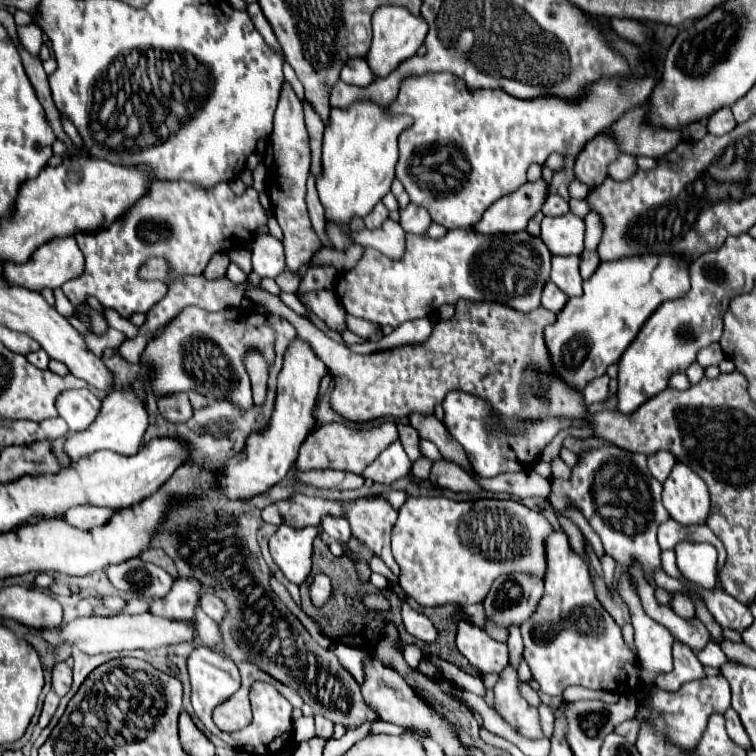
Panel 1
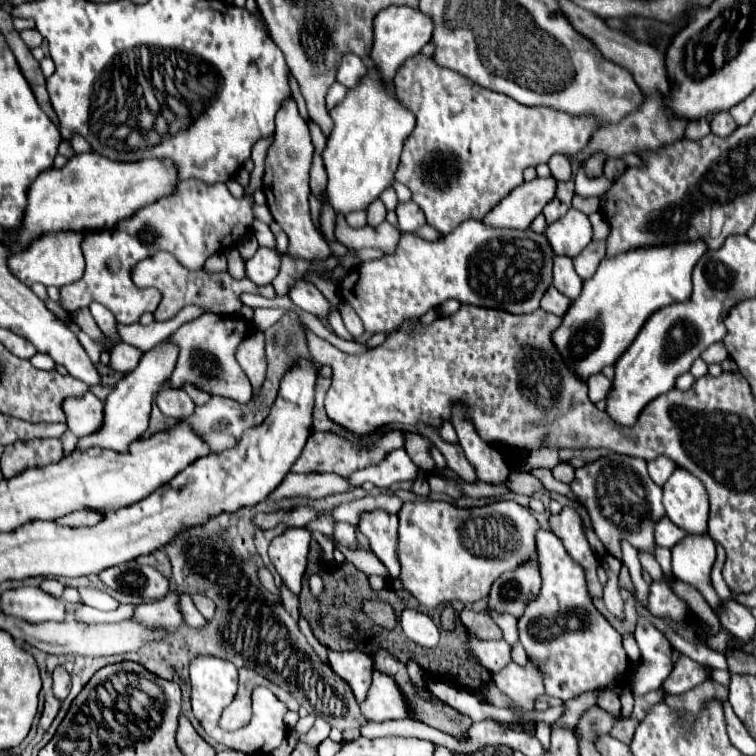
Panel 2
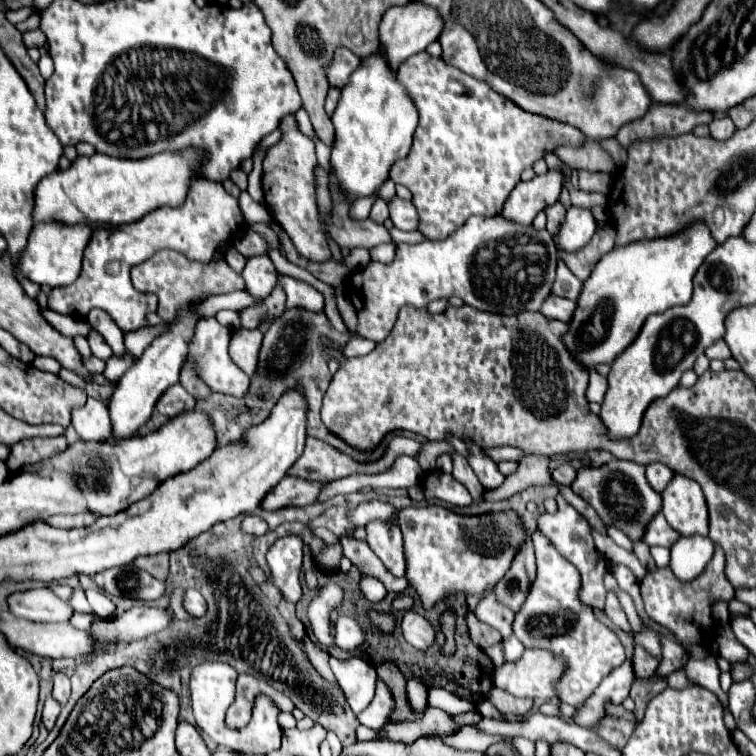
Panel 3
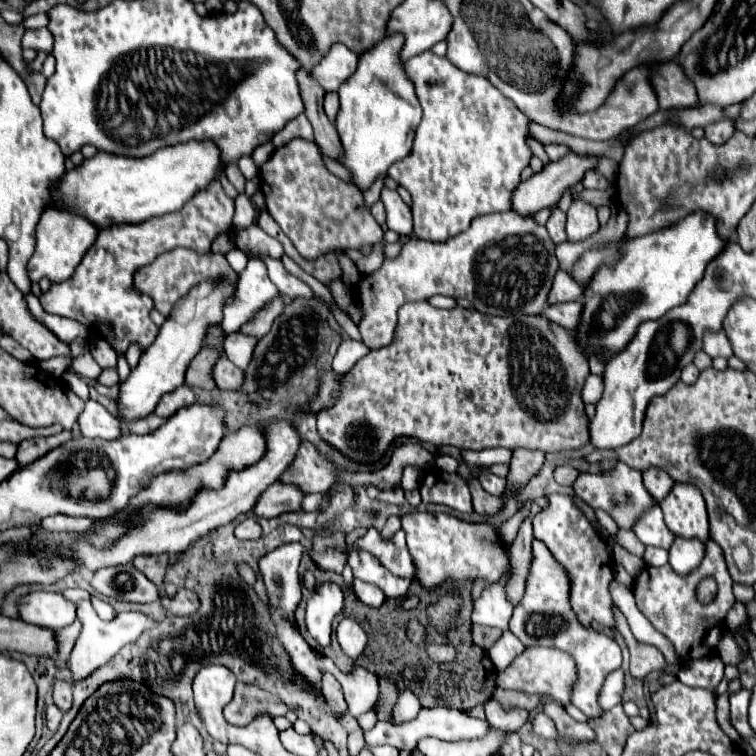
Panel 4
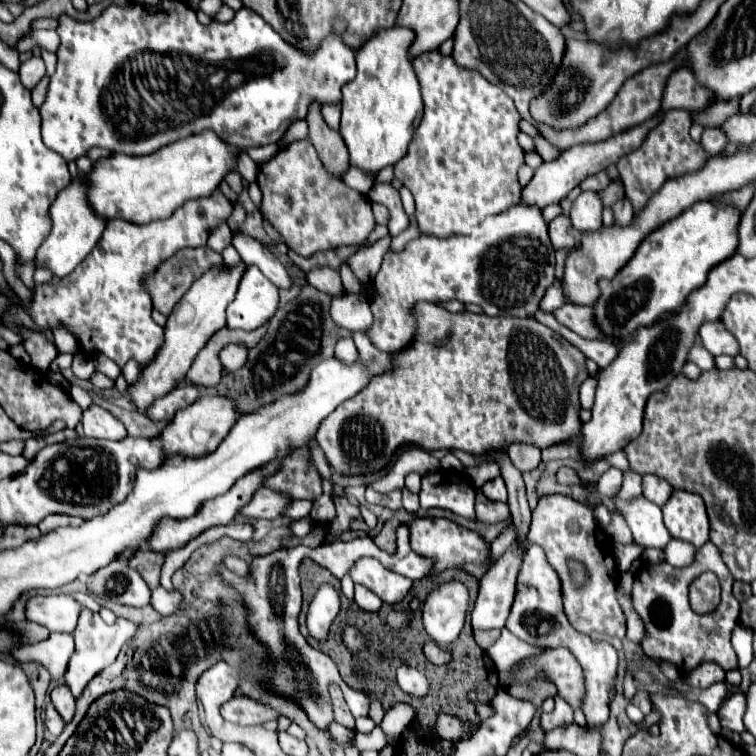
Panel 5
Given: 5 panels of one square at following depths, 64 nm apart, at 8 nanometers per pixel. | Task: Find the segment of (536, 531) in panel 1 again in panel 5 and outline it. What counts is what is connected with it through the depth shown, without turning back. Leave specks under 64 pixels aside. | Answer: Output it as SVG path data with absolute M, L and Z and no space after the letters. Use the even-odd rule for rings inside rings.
M414 518L410 524L410 546L416 554L424 556L424 558L430 558L434 560L432 564L432 570L428 572L430 578L438 576L440 572L448 570L448 568L454 568L454 570L462 570L464 564L476 564L480 568L484 566L492 566L492 554L490 554L490 546L486 544L486 540L474 532L474 530L468 530L464 526L458 526L456 522L448 520L448 518Z

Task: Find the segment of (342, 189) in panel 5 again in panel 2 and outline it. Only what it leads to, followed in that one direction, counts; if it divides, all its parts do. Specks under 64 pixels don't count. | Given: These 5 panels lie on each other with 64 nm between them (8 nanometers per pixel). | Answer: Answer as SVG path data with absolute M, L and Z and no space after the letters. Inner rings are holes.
M288 96L276 114L274 142L266 154L266 174L264 174L266 198L268 198L268 206L270 206L274 220L288 234L286 254L290 258L302 258L302 260L324 260L333 254L327 242L324 242L322 236L316 232L316 228L310 220L310 212L308 212L308 194L310 194L308 170L312 164L312 150L314 150L314 146L310 142L308 126L298 112L296 100L292 96ZM338 216L336 220L336 240L346 248L376 248L384 254L394 254L400 234L400 228L390 222L380 224L380 228L350 228L344 216Z

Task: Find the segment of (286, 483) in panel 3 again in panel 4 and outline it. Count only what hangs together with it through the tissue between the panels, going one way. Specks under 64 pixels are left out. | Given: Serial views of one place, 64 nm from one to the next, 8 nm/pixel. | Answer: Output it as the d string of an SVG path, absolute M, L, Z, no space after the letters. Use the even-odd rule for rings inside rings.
M274 482L258 498L258 502L254 506L254 514L264 516L264 518L274 518L274 516L280 516L284 512L300 510L302 500L304 500L304 492L296 484Z

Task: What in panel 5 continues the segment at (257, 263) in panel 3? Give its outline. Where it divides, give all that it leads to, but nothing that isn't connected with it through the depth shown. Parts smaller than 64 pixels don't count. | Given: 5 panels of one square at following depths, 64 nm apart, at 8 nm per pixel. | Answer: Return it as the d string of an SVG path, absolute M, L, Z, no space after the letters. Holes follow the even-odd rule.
M248 266L236 296L226 308L226 326L256 330L270 320L278 308L278 288L260 272L258 266Z

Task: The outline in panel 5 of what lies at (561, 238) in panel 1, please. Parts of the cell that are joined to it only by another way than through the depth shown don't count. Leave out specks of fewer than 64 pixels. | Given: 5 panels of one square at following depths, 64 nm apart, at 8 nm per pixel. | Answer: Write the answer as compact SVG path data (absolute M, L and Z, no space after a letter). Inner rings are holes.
M582 192L570 210L570 230L574 234L594 232L602 228L602 202L596 192Z

